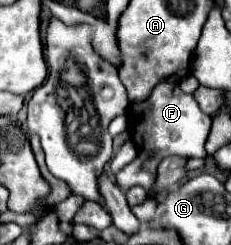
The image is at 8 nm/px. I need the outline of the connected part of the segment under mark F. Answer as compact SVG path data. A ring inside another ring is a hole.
M167 81L157 83L157 87L153 87L151 95L145 101L133 101L129 105L127 119L129 119L127 131L137 147L137 157L115 175L117 185L123 191L127 191L133 185L141 185L143 189L149 189L155 181L159 163L169 155L179 155L185 159L197 159L207 155L203 145L209 135L211 117L199 109L193 95L183 93L181 87L175 83L167 83Z

